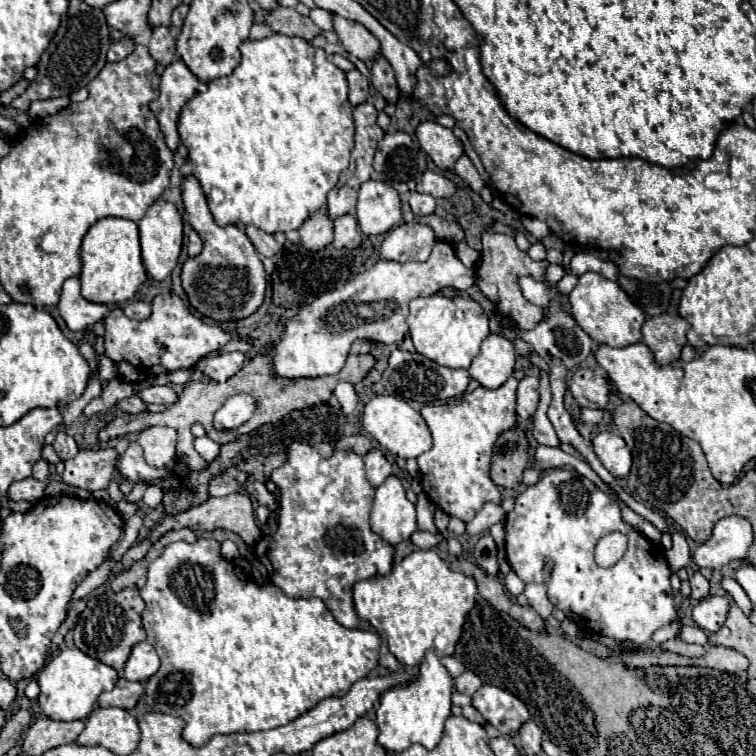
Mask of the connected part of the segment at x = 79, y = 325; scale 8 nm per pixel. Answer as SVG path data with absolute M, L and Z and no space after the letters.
M68 278L64 282L58 310L60 310L60 316L64 318L66 326L74 332L86 330L88 326L102 320L110 312L106 304L94 304L94 302L88 302L82 298L78 278Z

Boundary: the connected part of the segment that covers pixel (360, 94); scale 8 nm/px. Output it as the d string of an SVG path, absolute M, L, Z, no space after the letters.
M350 70L346 76L348 76L348 86L350 86L350 104L358 106L366 102L368 90L370 90L368 80L358 70Z

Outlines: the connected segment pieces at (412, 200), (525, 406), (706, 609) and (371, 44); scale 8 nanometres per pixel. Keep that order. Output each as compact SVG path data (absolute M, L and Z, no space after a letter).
M412 192L408 198L408 204L416 216L432 214L436 208L436 200L430 194L420 194L420 192Z
M524 376L518 384L516 396L518 396L518 406L516 406L518 416L524 420L532 418L538 408L538 378Z
M708 596L708 598L700 600L700 604L694 606L692 618L700 628L704 628L708 632L718 632L726 622L730 604L732 604L732 600L728 596Z
M332 14L332 22L334 22L334 32L338 34L346 52L360 58L362 62L370 64L372 56L376 56L376 52L380 52L380 42L360 22L346 20L338 14Z

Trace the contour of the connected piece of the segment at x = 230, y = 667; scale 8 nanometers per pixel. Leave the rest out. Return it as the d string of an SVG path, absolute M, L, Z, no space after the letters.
M198 538L198 542L188 544L188 542L174 542L170 544L162 556L158 556L150 566L148 566L148 582L144 588L140 588L140 596L146 602L146 608L142 612L142 622L148 632L148 642L156 648L162 666L154 676L150 676L144 682L144 694L146 702L162 714L170 716L180 716L186 722L184 728L184 740L192 746L204 746L214 734L234 734L234 732L254 732L254 730L270 730L284 726L292 720L296 720L300 714L312 710L320 700L332 698L332 696L344 696L354 682L364 678L370 670L378 666L378 648L380 648L380 638L374 632L366 630L348 630L340 626L326 604L320 598L308 598L308 600L294 600L288 598L280 588L274 584L256 584L246 572L228 560L222 558L220 554L220 544L216 540L204 540Z

